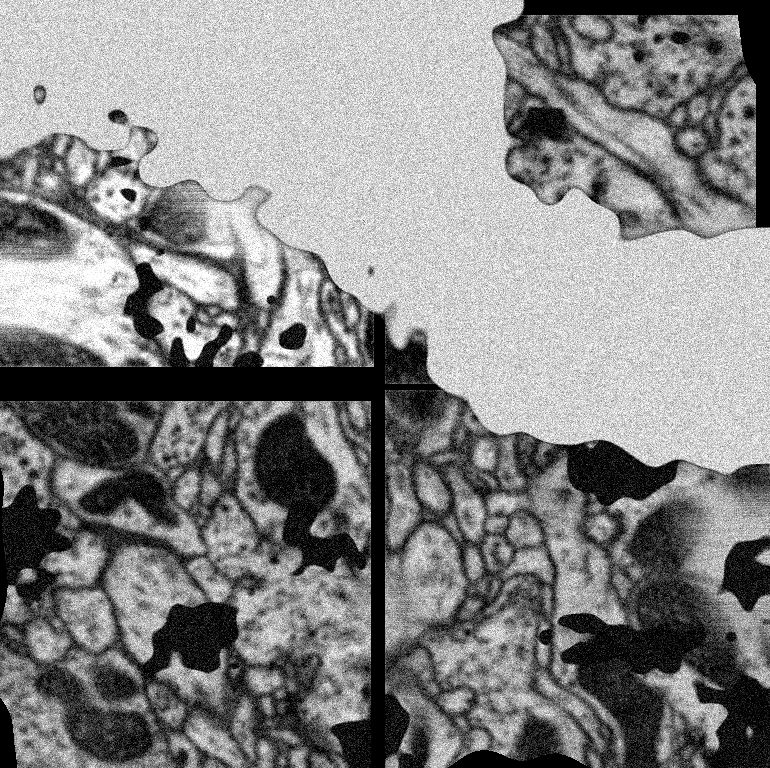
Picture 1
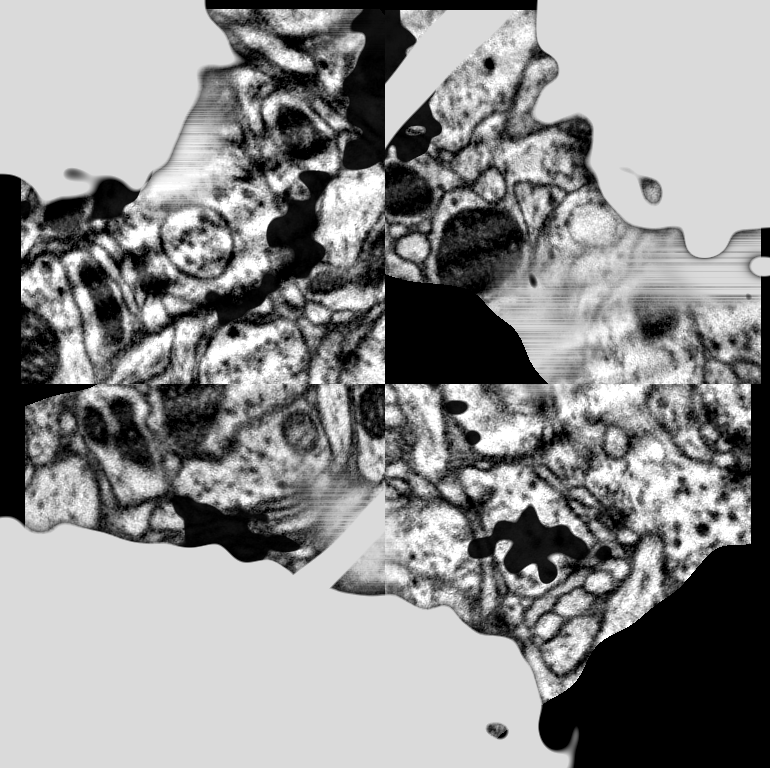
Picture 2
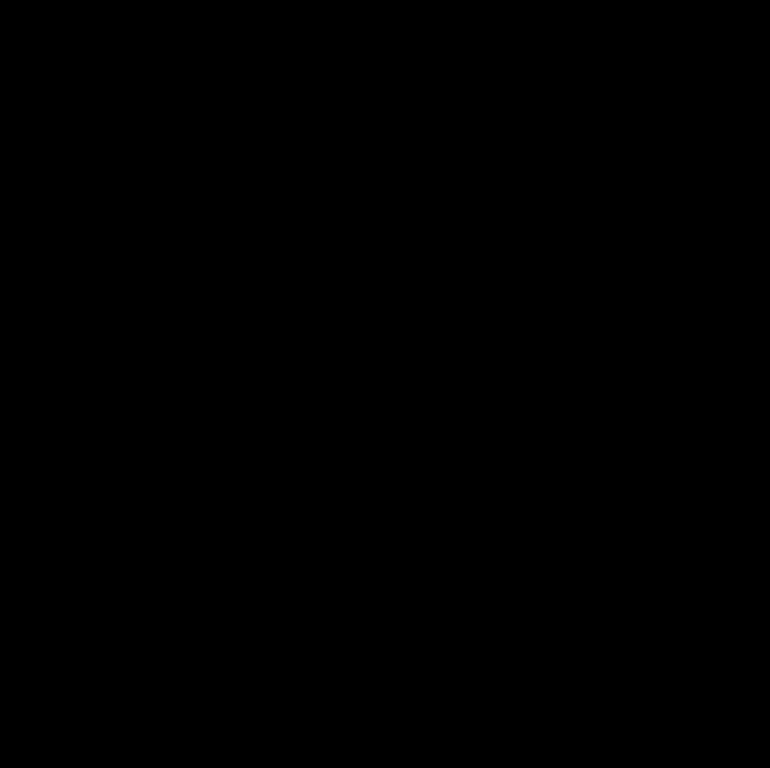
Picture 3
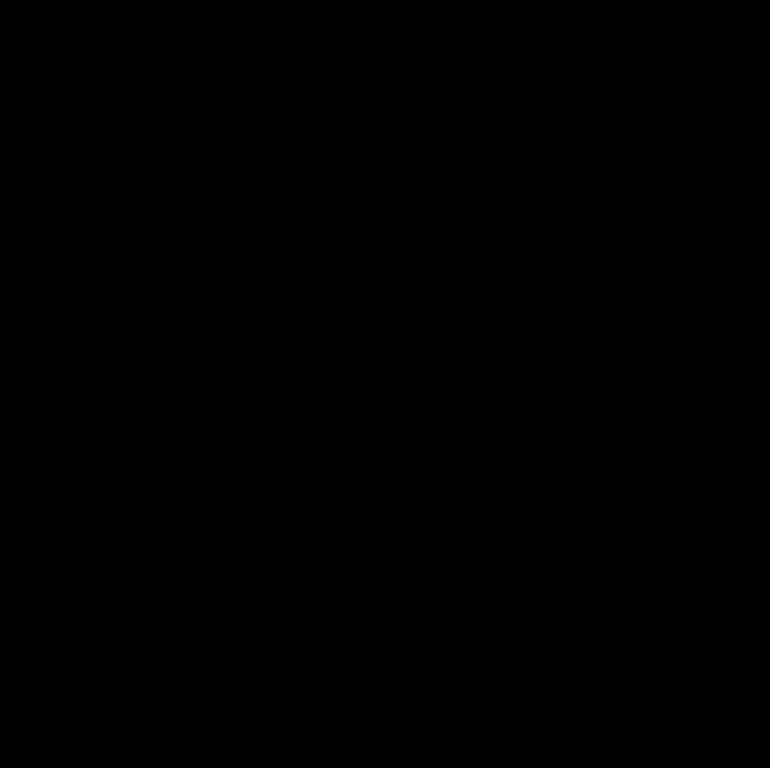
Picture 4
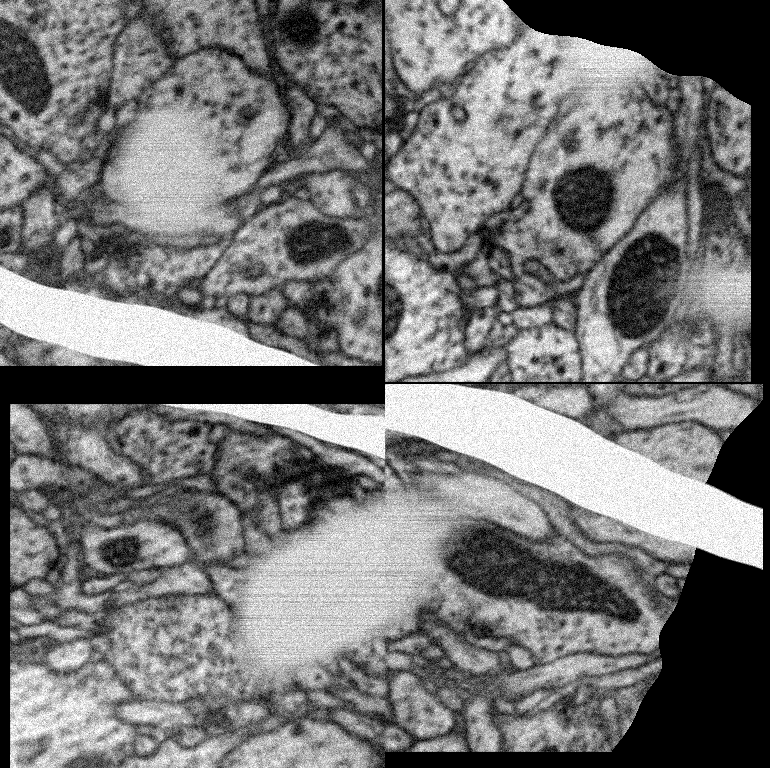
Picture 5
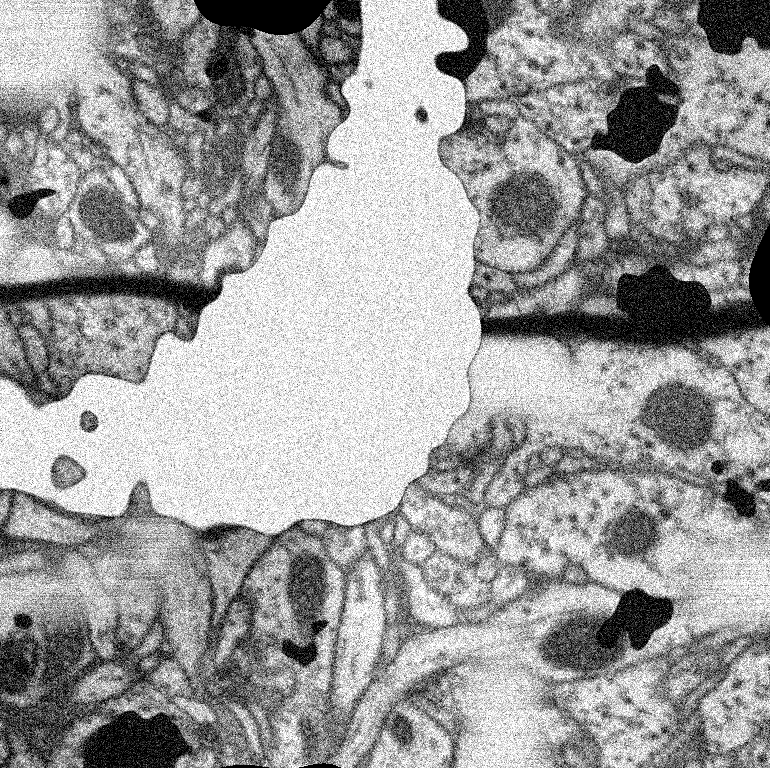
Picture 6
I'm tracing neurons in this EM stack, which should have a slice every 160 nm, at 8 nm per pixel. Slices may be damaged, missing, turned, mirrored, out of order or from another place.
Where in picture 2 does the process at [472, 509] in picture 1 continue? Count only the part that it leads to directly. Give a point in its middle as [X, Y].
[28, 347]

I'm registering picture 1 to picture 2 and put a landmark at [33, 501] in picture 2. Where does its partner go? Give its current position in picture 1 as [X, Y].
[114, 593]

